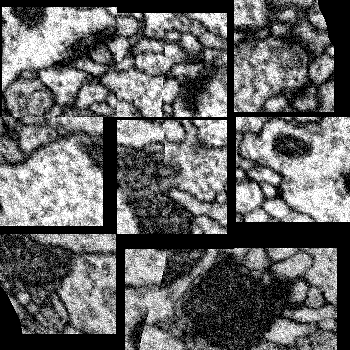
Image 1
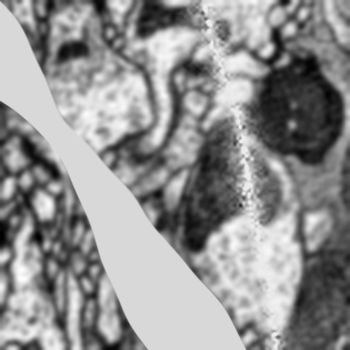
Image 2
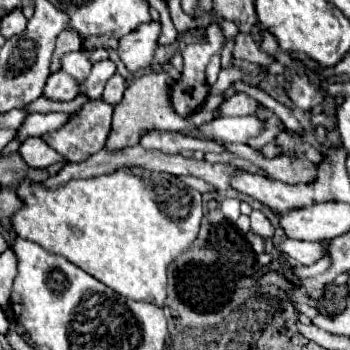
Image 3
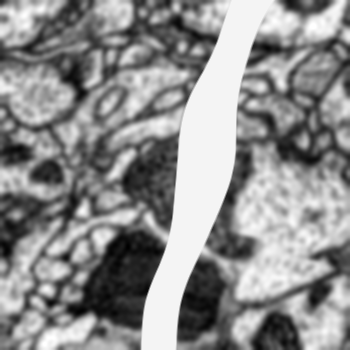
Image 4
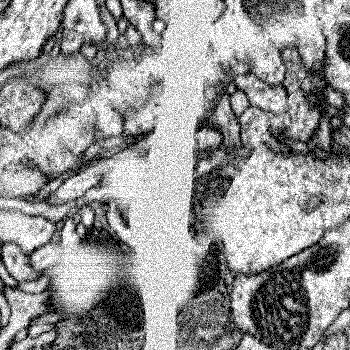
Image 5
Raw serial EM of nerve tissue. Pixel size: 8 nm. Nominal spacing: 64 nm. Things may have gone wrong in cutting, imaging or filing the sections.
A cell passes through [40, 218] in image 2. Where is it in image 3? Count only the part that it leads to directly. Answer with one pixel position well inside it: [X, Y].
[232, 0]

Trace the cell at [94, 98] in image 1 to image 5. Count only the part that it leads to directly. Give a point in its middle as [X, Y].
[273, 99]

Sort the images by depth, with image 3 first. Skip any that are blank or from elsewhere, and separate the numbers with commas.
3, 5, 4, 1, 2

